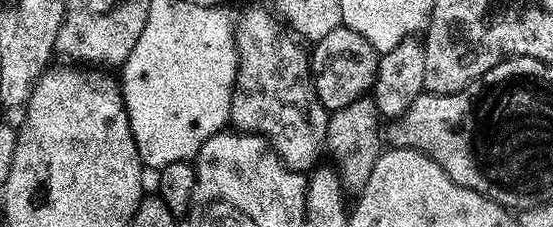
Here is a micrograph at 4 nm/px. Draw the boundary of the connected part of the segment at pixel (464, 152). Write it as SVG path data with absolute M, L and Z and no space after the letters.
M469 89L459 90L457 94L431 94L423 92L398 118L385 127L384 138L391 147L400 150L419 150L440 168L456 184L472 188L481 194L489 193L485 187L486 178L475 169L474 164L474 111L475 95Z

